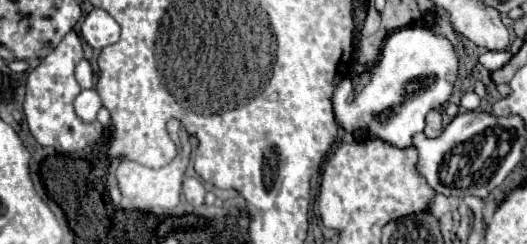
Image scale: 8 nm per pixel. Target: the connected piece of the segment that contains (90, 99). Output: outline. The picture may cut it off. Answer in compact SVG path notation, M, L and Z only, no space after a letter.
M90 88L90 90L82 90L78 96L76 96L76 100L74 100L74 110L76 110L76 114L84 120L84 122L92 122L92 120L96 120L96 112L100 110L100 96L98 96L98 92L94 90L94 88Z

